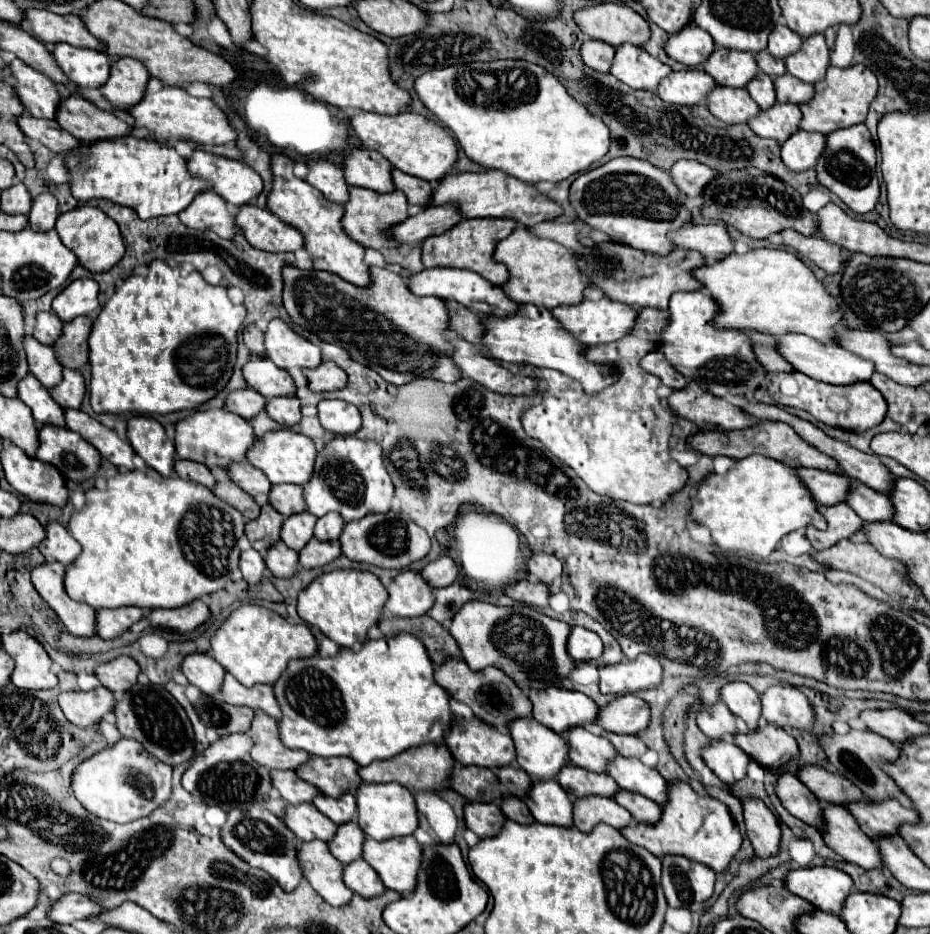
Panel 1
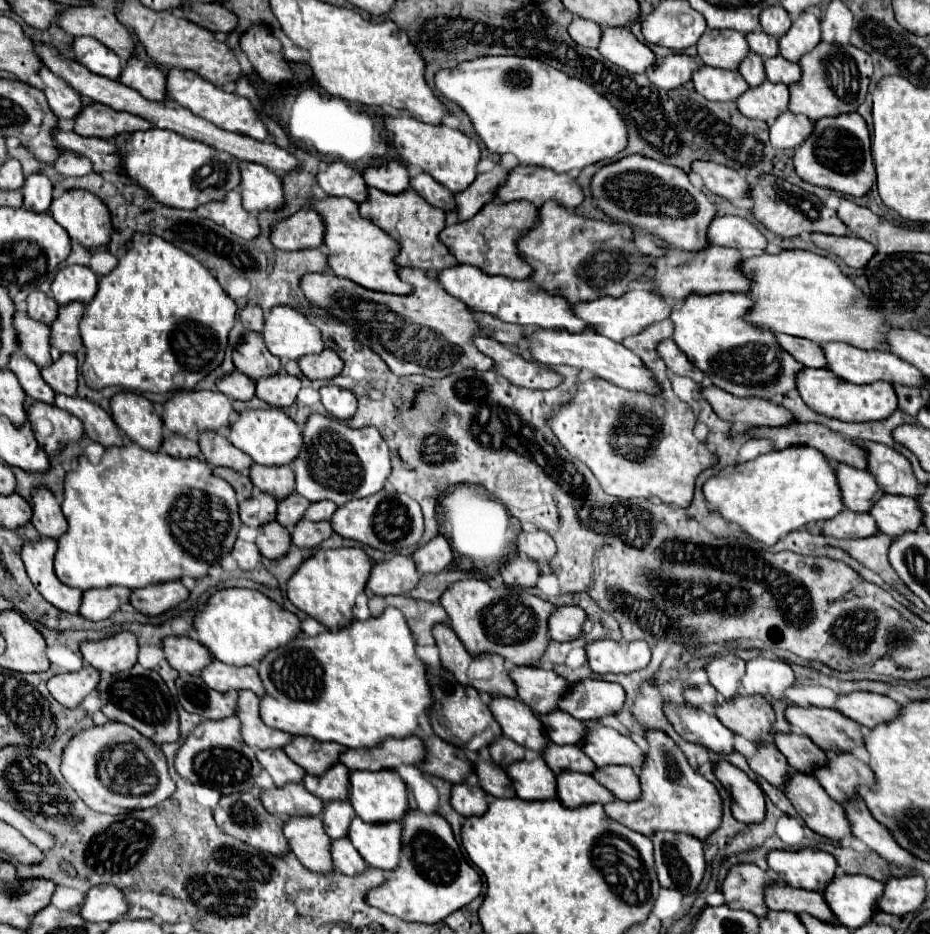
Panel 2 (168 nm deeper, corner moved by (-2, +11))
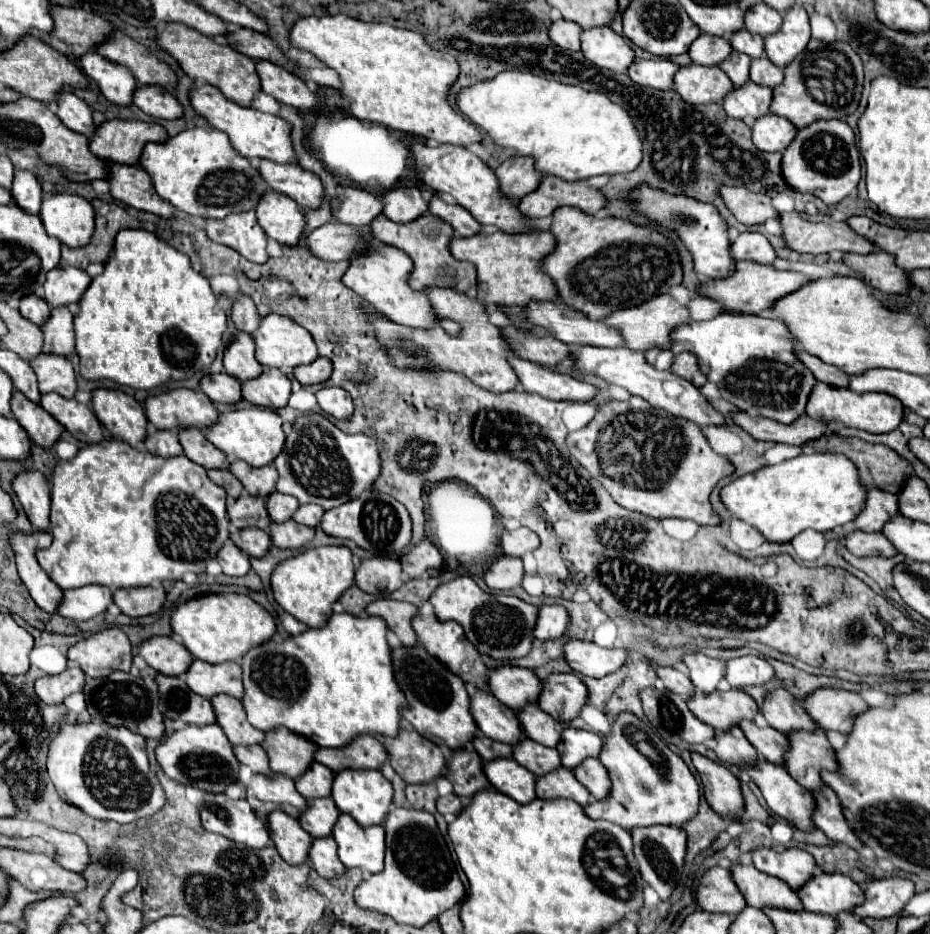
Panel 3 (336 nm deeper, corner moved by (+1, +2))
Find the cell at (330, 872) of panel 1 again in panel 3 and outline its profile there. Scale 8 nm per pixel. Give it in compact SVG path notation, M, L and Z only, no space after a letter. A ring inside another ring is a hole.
M272 811L268 815L268 833L286 863L300 865L308 859L306 851L312 837L300 829L298 819L286 815L284 811Z

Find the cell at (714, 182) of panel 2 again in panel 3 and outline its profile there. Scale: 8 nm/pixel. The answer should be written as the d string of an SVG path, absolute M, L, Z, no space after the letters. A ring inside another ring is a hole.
M722 187L722 199L742 225L760 225L766 219L780 219L768 195L752 193L744 187Z

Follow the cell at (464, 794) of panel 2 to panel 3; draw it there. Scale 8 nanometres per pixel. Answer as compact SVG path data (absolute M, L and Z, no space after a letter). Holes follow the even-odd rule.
M450 793L450 795L446 795L446 797L438 797L436 807L438 807L438 811L440 811L442 815L446 815L446 813L458 815L458 811L462 811L462 801L460 801L454 793Z

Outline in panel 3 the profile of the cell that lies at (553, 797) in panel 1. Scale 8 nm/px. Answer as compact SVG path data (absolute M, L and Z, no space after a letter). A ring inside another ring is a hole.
M494 759L484 763L484 773L492 787L512 797L514 801L530 803L536 799L536 777L530 775L530 771L526 771L520 763L514 763L514 759Z

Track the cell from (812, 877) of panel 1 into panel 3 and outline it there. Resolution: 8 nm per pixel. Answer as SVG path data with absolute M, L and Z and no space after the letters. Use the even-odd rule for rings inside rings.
M758 847L750 855L758 871L778 877L780 881L794 887L794 891L802 887L802 883L806 883L816 869L814 857L796 847L788 847L788 849Z

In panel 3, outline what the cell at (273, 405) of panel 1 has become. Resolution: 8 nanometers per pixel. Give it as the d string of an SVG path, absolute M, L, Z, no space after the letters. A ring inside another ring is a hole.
M276 367L264 369L260 377L242 383L242 397L258 407L286 407L290 393L290 379Z

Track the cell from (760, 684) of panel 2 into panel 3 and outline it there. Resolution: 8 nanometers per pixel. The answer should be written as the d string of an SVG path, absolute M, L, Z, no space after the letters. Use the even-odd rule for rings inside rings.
M746 655L726 661L726 679L734 689L742 689L744 685L764 685L772 677L774 669L770 669L770 663L762 657Z

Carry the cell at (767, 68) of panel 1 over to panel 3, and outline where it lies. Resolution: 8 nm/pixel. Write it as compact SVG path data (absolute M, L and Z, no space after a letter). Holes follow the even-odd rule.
M746 29L732 33L730 45L732 45L732 49L736 49L740 53L746 53L746 55L750 55L754 59L764 55L764 39L760 35L754 35L754 33L746 31Z

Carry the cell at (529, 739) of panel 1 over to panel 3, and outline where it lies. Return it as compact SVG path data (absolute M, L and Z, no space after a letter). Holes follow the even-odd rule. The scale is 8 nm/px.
M478 689L474 697L470 697L470 713L476 727L494 741L514 745L522 739L522 731L518 727L514 711L502 705L498 699L494 699L494 695L484 689Z

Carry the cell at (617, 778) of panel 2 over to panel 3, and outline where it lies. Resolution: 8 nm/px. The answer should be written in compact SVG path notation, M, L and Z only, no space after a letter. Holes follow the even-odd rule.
M594 757L584 759L578 767L574 767L574 775L590 791L590 795L594 799L604 799L608 795L610 779L608 779L602 763L598 763L598 759L594 759Z

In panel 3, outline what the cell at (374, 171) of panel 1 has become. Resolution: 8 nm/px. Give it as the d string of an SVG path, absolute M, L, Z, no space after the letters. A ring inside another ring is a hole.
M416 187L392 189L384 195L384 215L394 223L410 223L428 213L428 201Z

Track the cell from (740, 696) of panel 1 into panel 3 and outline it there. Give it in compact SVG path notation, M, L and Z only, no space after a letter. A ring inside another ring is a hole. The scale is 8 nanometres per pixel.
M686 651L684 665L694 687L702 693L710 693L716 689L718 681L726 675L726 663L720 659L710 659L700 651Z

